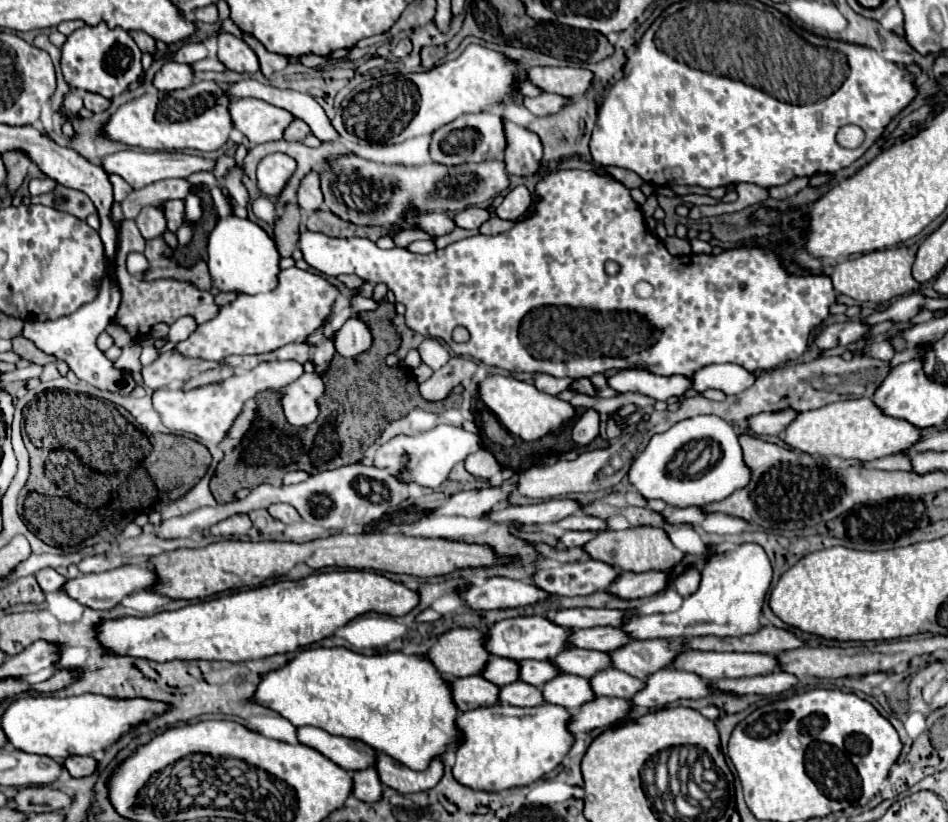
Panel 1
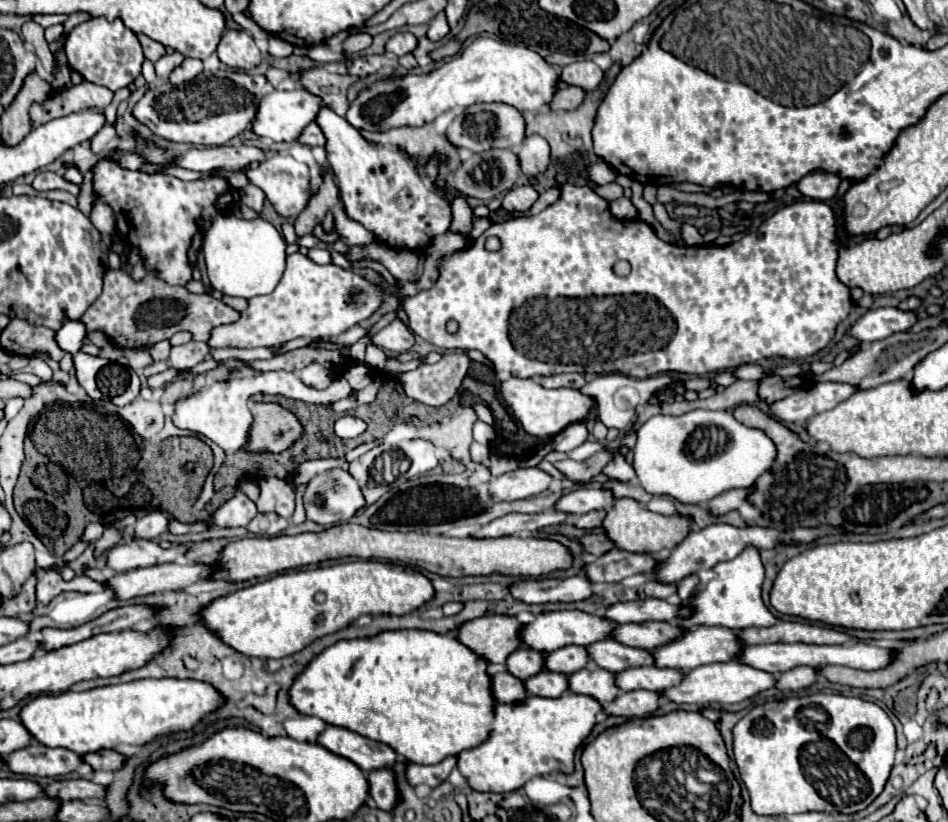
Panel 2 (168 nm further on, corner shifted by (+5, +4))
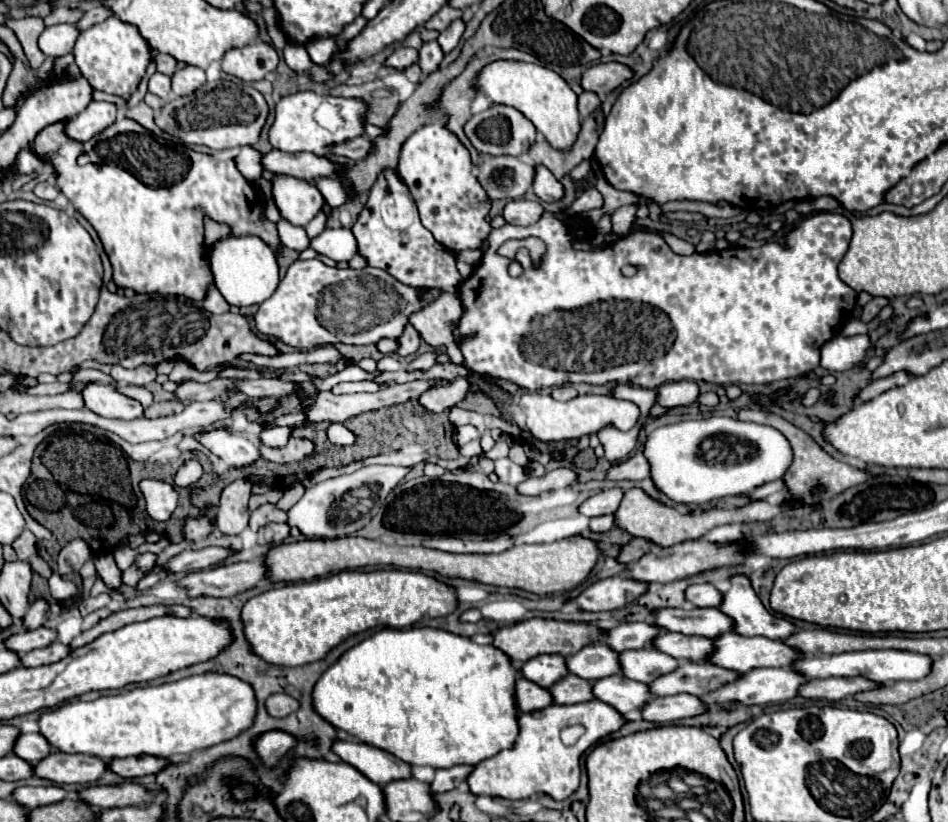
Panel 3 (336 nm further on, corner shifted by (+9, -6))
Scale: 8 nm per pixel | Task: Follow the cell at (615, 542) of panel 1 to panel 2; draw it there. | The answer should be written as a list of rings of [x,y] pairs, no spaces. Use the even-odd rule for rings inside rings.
[[[619,499],[615,509],[609,511],[609,515],[603,521],[603,529],[607,537],[615,543],[615,547],[631,551],[631,553],[659,553],[663,549],[673,549],[677,547],[689,533],[689,519],[681,515],[657,515],[647,511],[641,503],[633,499]]]

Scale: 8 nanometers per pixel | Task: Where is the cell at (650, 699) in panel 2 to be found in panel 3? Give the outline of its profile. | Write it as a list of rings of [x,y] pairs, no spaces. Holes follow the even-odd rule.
[[[671,695],[671,697],[653,697],[643,707],[643,719],[653,723],[675,723],[685,717],[703,715],[707,707],[701,703],[697,695]]]

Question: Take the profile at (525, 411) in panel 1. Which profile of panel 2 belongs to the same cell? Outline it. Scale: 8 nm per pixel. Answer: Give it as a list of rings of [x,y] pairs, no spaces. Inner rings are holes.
[[[507,379],[499,385],[499,393],[509,407],[513,419],[525,429],[525,433],[539,437],[539,439],[551,439],[557,433],[561,433],[567,425],[575,421],[583,421],[593,405],[593,399],[579,393],[577,389],[545,389],[537,383],[537,379]]]

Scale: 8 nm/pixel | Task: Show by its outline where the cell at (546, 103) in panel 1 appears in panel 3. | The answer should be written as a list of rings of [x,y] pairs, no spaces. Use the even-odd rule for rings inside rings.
[[[585,91],[583,95],[579,95],[579,111],[581,111],[581,117],[585,119],[585,117],[589,117],[595,109],[599,109],[601,107],[601,99],[595,95],[595,93],[591,93],[591,91]]]

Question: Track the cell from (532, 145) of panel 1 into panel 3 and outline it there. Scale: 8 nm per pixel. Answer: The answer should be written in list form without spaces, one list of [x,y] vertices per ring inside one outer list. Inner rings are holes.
[[[535,167],[535,181],[533,181],[533,189],[535,195],[547,203],[555,203],[561,201],[565,195],[565,187],[553,177],[553,173],[547,167]]]

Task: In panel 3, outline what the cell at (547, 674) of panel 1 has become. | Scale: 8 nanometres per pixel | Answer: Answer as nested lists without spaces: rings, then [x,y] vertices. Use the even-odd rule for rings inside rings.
[[[595,643],[567,657],[567,667],[573,675],[597,681],[605,675],[621,675],[621,663],[617,663],[617,655],[619,653],[613,651],[609,645]]]

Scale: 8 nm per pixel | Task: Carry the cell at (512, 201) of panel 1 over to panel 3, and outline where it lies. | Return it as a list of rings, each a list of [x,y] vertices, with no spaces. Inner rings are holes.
[[[513,199],[513,201],[509,201],[509,203],[505,205],[503,217],[505,217],[505,221],[511,223],[511,225],[527,227],[527,225],[537,223],[537,219],[541,219],[541,213],[543,213],[543,207],[541,207],[537,201]]]

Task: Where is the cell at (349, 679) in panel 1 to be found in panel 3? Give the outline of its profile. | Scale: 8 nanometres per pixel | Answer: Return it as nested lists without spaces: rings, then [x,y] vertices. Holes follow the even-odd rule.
[[[411,627],[411,629],[381,629],[377,633],[373,633],[371,637],[367,637],[365,641],[361,641],[359,645],[351,647],[347,653],[343,653],[339,657],[337,663],[333,663],[317,681],[315,689],[313,689],[313,701],[315,701],[315,711],[327,719],[331,725],[335,725],[337,729],[357,735],[363,743],[375,745],[383,751],[393,753],[395,757],[399,757],[401,761],[409,763],[409,765],[429,765],[433,769],[443,769],[443,767],[453,767],[453,765],[477,765],[493,755],[497,755],[503,749],[509,749],[515,745],[517,735],[519,735],[519,707],[515,701],[515,681],[517,681],[519,669],[513,667],[511,659],[497,647],[493,645],[477,645],[475,641],[471,641],[469,637],[463,635],[455,635],[451,631],[443,631],[443,629],[433,629],[433,627]]]

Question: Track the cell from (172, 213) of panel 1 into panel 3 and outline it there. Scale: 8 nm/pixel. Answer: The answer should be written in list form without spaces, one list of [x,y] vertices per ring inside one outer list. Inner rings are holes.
[[[117,119],[113,125],[109,125],[105,131],[97,133],[93,139],[85,141],[85,143],[77,143],[75,139],[69,139],[69,135],[65,135],[65,123],[53,123],[49,127],[43,127],[39,133],[37,133],[37,139],[29,145],[33,147],[33,151],[37,151],[37,155],[41,155],[41,159],[45,159],[45,163],[51,163],[53,169],[55,169],[55,185],[57,189],[73,203],[73,207],[93,225],[93,229],[97,231],[101,243],[103,243],[103,249],[111,261],[111,267],[113,267],[113,281],[117,287],[121,289],[133,289],[135,293],[163,293],[163,295],[183,295],[187,299],[193,299],[193,301],[203,301],[205,295],[207,295],[207,289],[213,285],[213,273],[209,271],[209,247],[205,245],[205,235],[203,235],[203,215],[209,215],[213,217],[217,223],[225,223],[231,227],[231,235],[257,235],[259,239],[263,239],[265,243],[269,243],[269,247],[273,247],[273,251],[277,253],[281,249],[281,239],[279,239],[279,233],[277,233],[277,225],[269,219],[263,217],[263,207],[259,203],[259,193],[257,193],[257,187],[251,185],[235,167],[233,159],[227,159],[227,161],[221,161],[221,159],[215,159],[211,155],[205,155],[205,153],[197,153],[193,149],[179,149],[179,147],[185,147],[183,143],[177,143],[173,139],[163,139],[163,137],[157,137],[153,135],[151,131],[147,131],[145,127],[141,127],[137,121],[133,119]],[[77,159],[89,159],[87,163],[77,163]],[[173,169],[185,169],[185,175],[179,177],[177,183],[171,181],[171,173]]]

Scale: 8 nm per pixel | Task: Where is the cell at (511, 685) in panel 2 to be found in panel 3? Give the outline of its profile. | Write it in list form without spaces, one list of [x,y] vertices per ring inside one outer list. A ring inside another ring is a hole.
[[[525,677],[517,679],[517,705],[523,713],[545,709],[551,703],[553,703],[553,695],[549,695],[549,689],[537,687],[537,683]]]

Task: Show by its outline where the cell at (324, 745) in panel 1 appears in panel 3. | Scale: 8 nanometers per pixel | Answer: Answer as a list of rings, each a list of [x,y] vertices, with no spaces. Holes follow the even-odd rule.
[[[337,741],[333,745],[333,751],[349,765],[359,769],[365,777],[369,777],[373,783],[385,787],[385,783],[397,781],[397,779],[409,779],[411,777],[411,765],[397,759],[395,755],[381,751],[367,743],[353,743],[353,741]]]

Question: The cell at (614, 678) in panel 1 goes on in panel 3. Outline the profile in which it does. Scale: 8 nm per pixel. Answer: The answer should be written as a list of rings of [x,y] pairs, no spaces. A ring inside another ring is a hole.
[[[687,659],[679,661],[679,667],[673,673],[667,673],[653,683],[649,683],[651,693],[657,697],[691,693],[691,695],[707,695],[709,691],[717,691],[721,683],[729,683],[729,679],[737,679],[737,671],[725,671],[723,667],[713,667],[713,663],[691,663]]]

